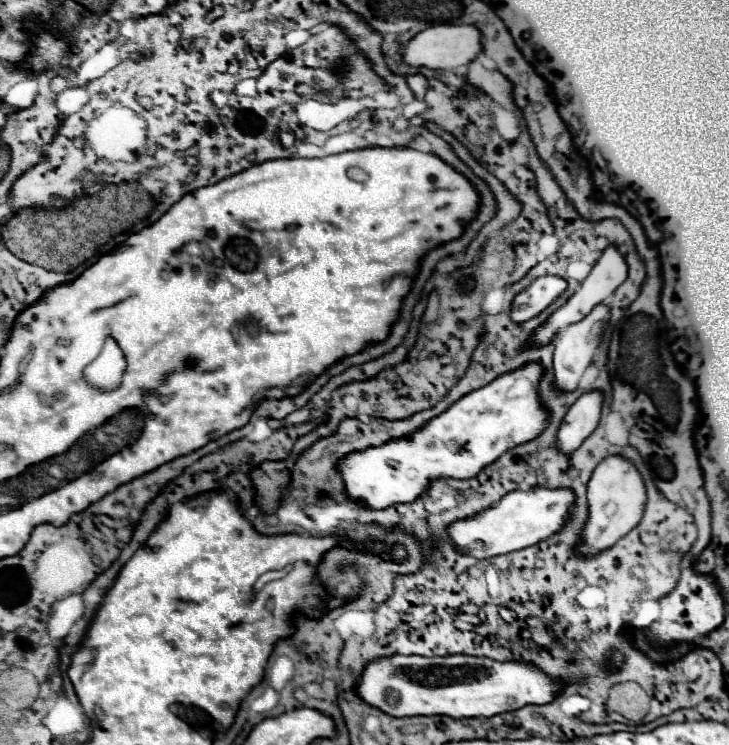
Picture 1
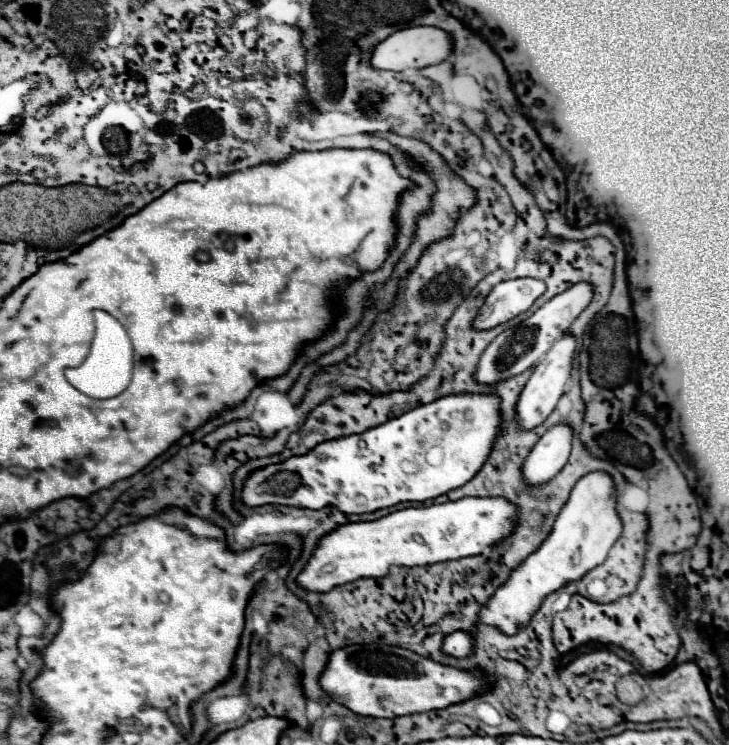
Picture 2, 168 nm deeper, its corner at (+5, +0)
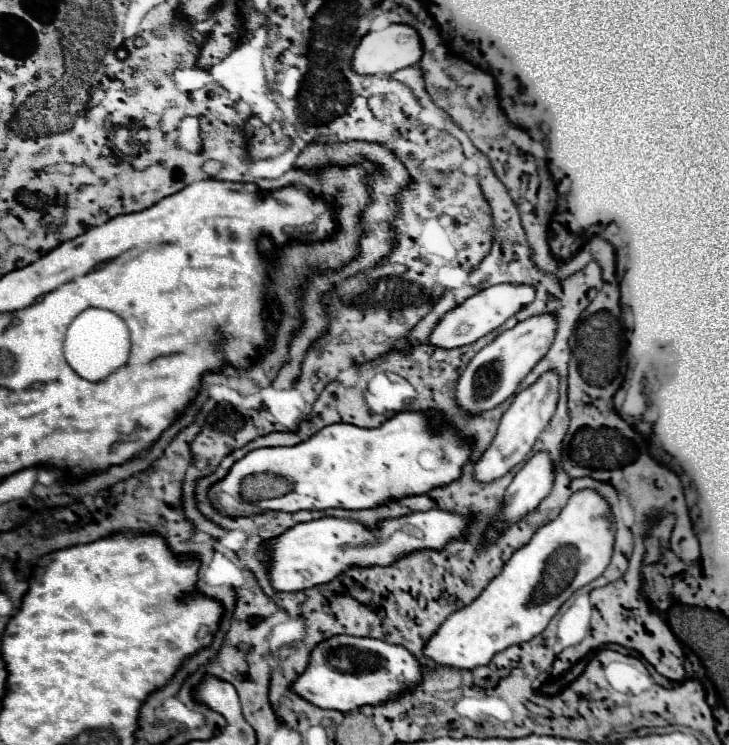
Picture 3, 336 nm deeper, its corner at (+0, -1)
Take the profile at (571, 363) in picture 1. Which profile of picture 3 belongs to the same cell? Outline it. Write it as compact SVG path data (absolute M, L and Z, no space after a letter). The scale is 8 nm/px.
M546 372L536 384L518 392L514 402L510 404L510 408L504 412L492 444L480 456L480 460L474 462L474 478L478 482L492 482L492 480L508 474L516 464L524 462L524 458L532 450L534 442L548 426L548 422L556 410L556 404L558 404L558 376L554 372Z

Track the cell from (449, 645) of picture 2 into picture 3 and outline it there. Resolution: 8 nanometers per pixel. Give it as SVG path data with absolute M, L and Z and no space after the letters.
M580 490L570 496L568 504L562 508L562 512L548 524L540 526L528 544L518 548L510 560L504 564L502 572L490 580L490 584L482 590L482 594L466 604L464 608L452 612L440 628L428 638L424 646L424 656L432 658L440 666L450 666L458 670L474 670L478 666L490 664L492 656L500 650L506 650L508 646L532 640L554 618L554 614L560 610L560 606L582 586L598 578L606 566L610 564L614 548L614 522L608 502L596 494L594 490Z

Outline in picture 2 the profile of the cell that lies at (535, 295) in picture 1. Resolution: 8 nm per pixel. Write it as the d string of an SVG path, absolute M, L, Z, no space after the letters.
M531 277L511 279L495 285L473 321L475 329L491 329L525 313L535 299L545 293L545 289L547 285L541 279Z

